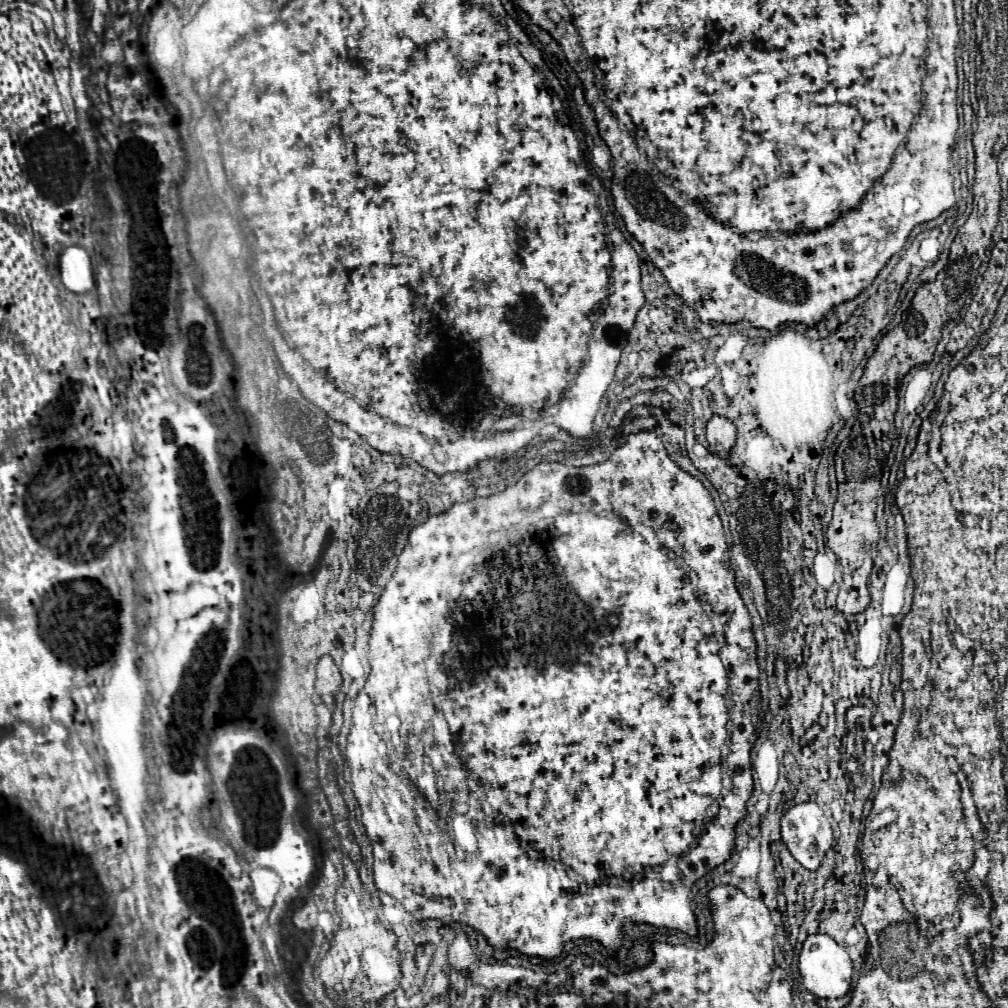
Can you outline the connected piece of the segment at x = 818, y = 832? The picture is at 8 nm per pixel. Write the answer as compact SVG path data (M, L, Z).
M804 802L784 814L782 840L804 868L816 870L832 846L832 828L816 802Z

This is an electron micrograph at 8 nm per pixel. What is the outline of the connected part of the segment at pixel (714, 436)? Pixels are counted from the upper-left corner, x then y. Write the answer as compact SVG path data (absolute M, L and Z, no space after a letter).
M714 414L708 420L706 440L710 444L712 454L726 458L730 454L730 448L736 444L736 426L728 418Z

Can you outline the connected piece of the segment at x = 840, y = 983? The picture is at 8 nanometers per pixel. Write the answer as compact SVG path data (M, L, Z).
M812 934L804 940L798 968L802 974L804 988L818 998L842 998L850 990L852 960L850 960L848 952L844 950L844 946L840 946L828 934Z

